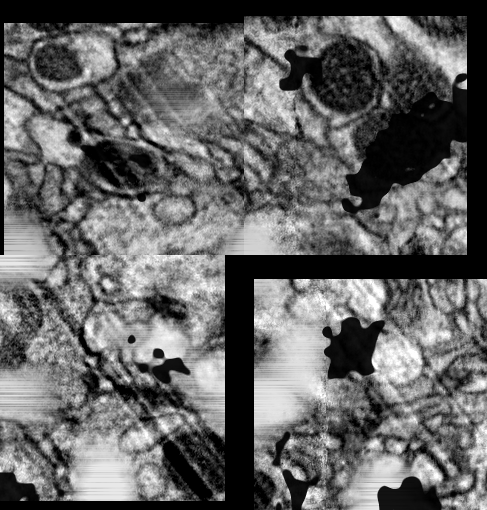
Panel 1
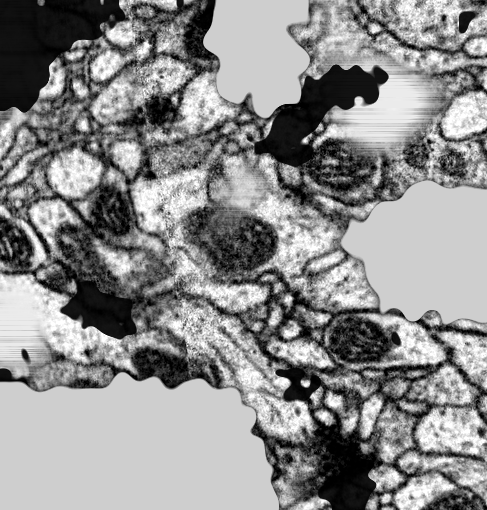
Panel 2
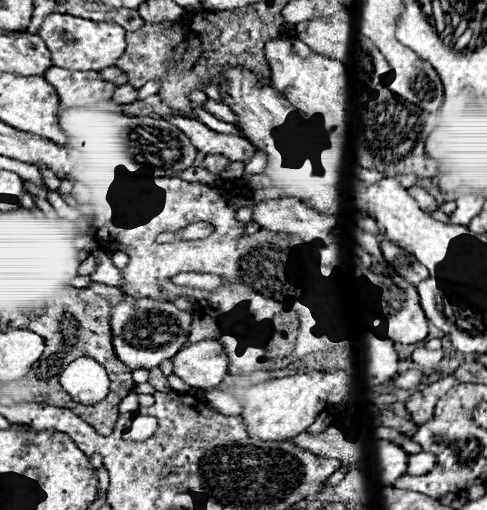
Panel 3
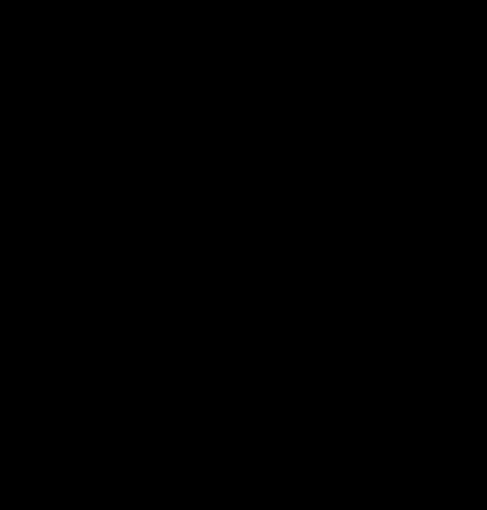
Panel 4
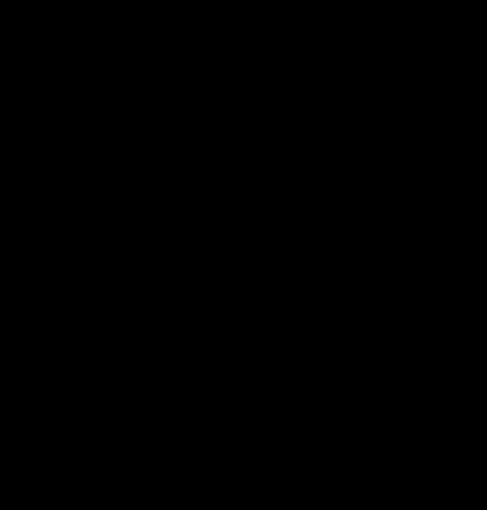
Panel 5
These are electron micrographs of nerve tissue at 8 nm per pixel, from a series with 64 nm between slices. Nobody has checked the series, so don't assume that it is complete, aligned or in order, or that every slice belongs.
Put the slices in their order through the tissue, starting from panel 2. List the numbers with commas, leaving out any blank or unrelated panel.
2, 3, 1

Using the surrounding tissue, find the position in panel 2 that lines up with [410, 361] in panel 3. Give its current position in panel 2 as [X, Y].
[39, 183]

